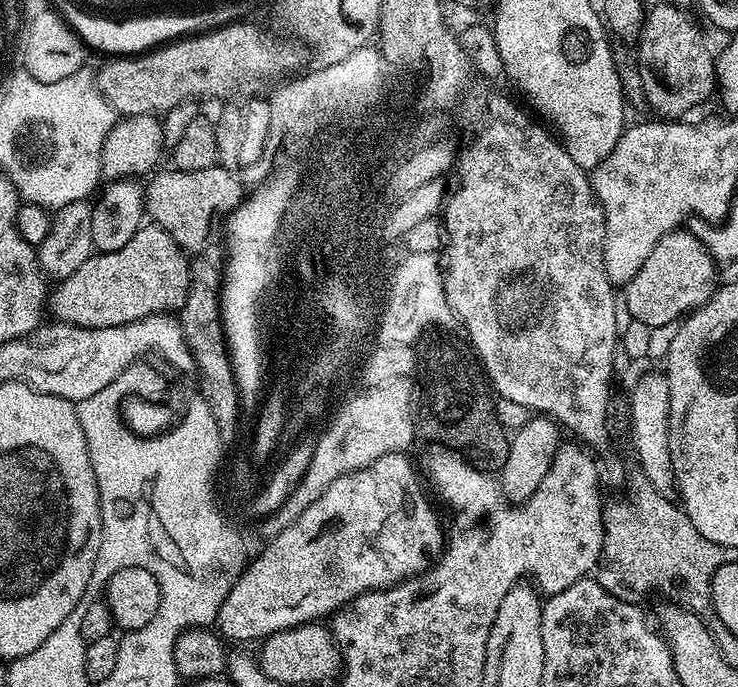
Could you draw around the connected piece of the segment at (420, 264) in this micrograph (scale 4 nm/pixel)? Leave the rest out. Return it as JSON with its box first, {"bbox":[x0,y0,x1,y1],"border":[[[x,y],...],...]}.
{"bbox":[378,252,454,346],"border":[[[413,252],[405,257],[405,260],[393,270],[392,277],[388,280],[388,293],[385,294],[384,304],[382,303],[382,307],[379,309],[378,322],[392,324],[392,334],[378,332],[378,334],[386,334],[386,338],[378,338],[379,343],[384,346],[415,345],[416,339],[427,328],[432,328],[435,324],[453,323],[454,320],[452,307],[448,305],[448,299],[444,293],[444,274],[441,261],[431,252]]]}

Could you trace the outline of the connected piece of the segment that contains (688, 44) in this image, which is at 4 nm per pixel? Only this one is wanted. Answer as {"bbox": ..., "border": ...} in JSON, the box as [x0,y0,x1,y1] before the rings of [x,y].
{"bbox":[634,2,717,118],"border":[[[674,2],[656,4],[647,9],[640,39],[634,48],[634,59],[640,68],[643,89],[648,99],[648,107],[660,118],[684,118],[691,108],[696,108],[708,95],[717,89],[716,56],[704,41],[704,32],[688,17],[689,13]]]}

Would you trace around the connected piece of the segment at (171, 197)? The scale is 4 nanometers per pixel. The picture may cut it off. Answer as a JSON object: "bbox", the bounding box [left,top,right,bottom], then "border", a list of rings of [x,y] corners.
{"bbox":[144,166,246,254],"border":[[[217,166],[193,172],[157,171],[144,188],[144,211],[147,219],[164,228],[185,253],[197,254],[213,247],[216,228],[223,229],[226,221],[246,199],[246,188],[240,185],[233,169]]]}

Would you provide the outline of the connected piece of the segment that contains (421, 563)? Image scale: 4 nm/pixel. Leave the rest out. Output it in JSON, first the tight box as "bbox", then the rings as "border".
{"bbox":[215,452,446,642],"border":[[[391,452],[382,458],[378,458],[373,464],[362,470],[338,478],[313,504],[306,506],[306,510],[302,510],[302,514],[294,523],[287,524],[286,527],[279,529],[275,533],[276,537],[261,550],[260,557],[253,564],[251,561],[244,571],[236,577],[232,589],[226,594],[226,598],[220,607],[220,613],[216,615],[215,627],[218,629],[219,635],[228,642],[231,642],[231,640],[263,642],[269,636],[273,636],[275,632],[284,632],[288,628],[293,628],[299,624],[323,621],[325,618],[339,612],[345,604],[351,604],[363,592],[373,592],[376,588],[393,588],[395,584],[400,584],[403,580],[407,580],[409,576],[421,575],[433,563],[434,558],[439,557],[440,553],[443,552],[446,543],[446,528],[445,525],[440,525],[440,516],[436,513],[437,505],[422,479],[421,473],[418,468],[418,473],[416,473],[415,466],[406,457],[407,455],[404,452]]]}

